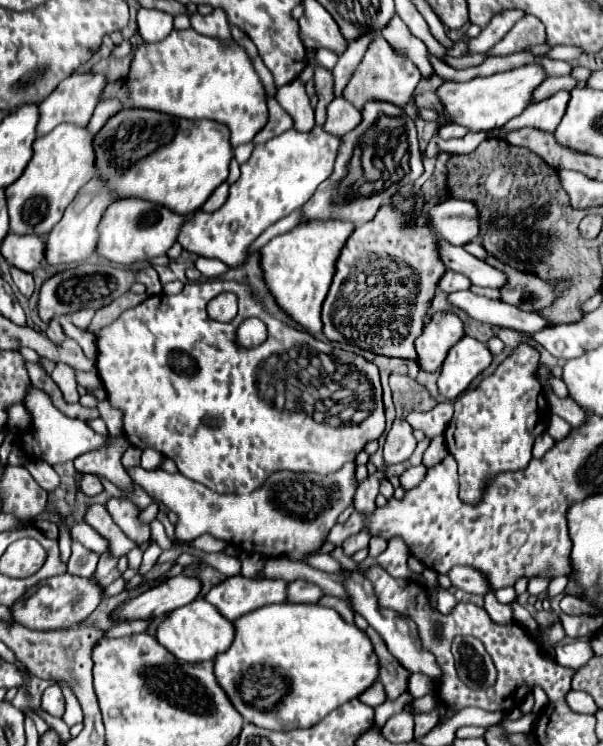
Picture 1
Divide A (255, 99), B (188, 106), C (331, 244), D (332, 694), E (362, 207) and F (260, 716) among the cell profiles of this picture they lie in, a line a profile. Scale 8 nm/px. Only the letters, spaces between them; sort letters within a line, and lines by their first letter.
A B
C
D F
E

